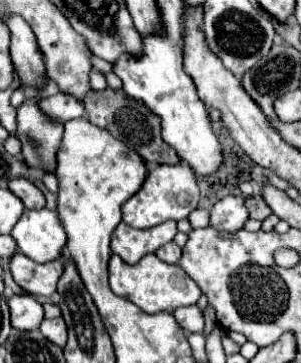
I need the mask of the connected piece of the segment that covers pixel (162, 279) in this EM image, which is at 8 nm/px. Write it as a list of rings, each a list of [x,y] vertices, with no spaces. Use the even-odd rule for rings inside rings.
[[[111,255],[109,261],[109,287],[115,295],[133,301],[145,313],[159,313],[159,311],[175,311],[177,307],[195,305],[201,297],[199,285],[179,267],[157,259],[155,255],[145,255],[139,263],[127,265],[121,257]]]

